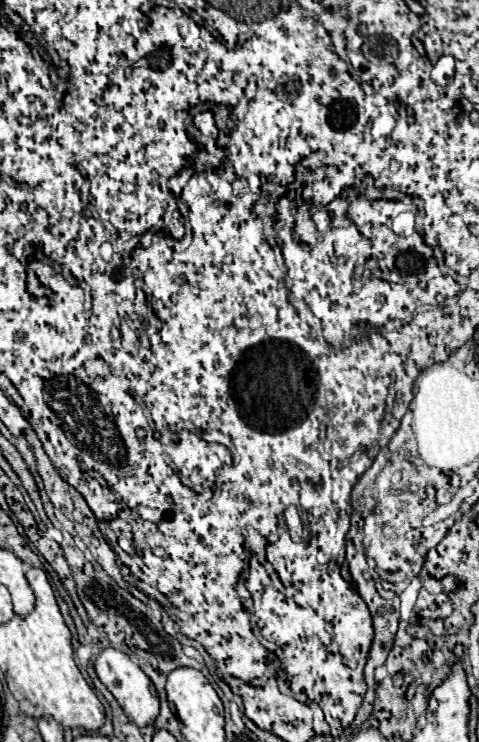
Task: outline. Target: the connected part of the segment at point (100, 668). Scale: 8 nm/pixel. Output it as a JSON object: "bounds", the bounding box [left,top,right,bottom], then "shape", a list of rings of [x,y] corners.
{"bounds":[94,648,160,726],"shape":[[[104,648],[94,662],[94,670],[96,670],[100,682],[112,692],[112,696],[118,700],[118,704],[122,706],[126,716],[136,726],[146,726],[148,722],[154,722],[158,708],[160,708],[158,692],[152,686],[150,678],[140,670],[140,666],[130,660],[130,656],[126,656],[122,650],[116,650],[116,648]]]}

